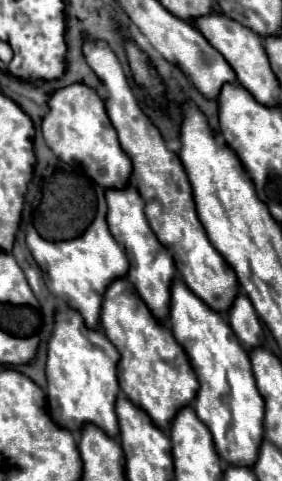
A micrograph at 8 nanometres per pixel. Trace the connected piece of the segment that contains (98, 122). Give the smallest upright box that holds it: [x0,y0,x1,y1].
[41,83,131,189]

